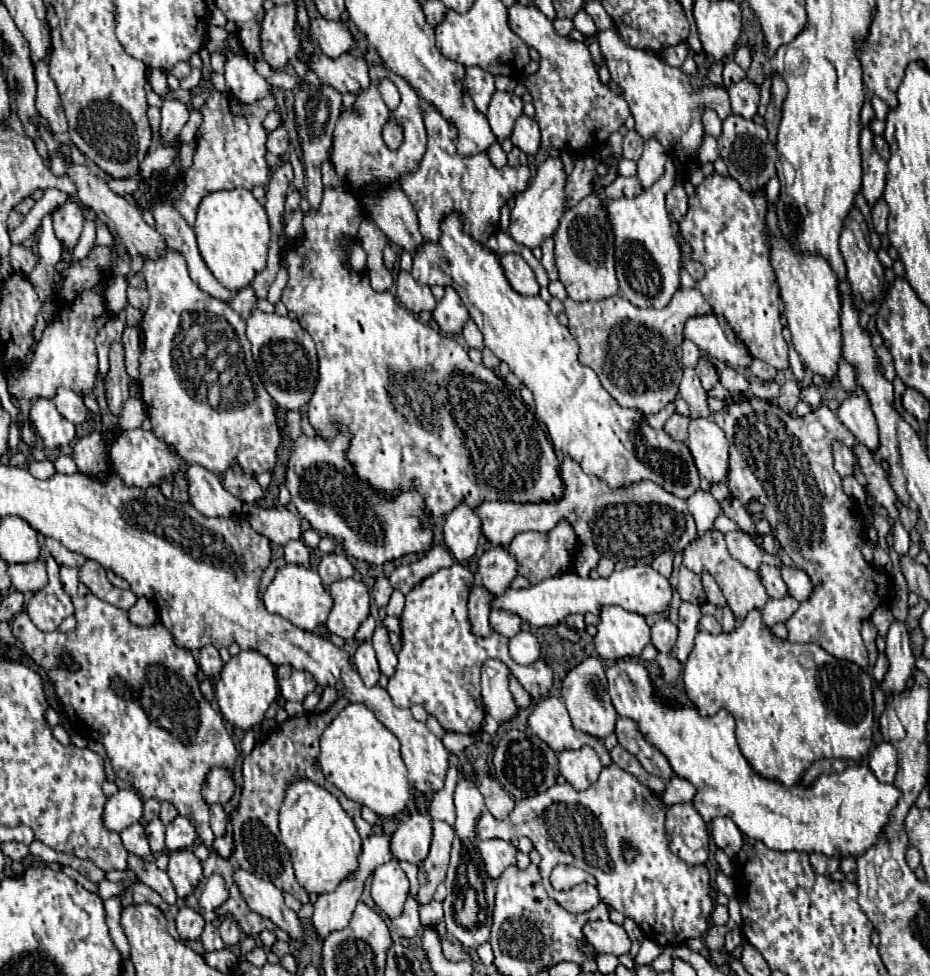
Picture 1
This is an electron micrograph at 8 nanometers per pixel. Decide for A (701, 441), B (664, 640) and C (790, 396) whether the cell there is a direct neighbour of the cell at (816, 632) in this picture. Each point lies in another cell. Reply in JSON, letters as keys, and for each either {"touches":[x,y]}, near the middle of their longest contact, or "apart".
{"A":{"touches":[727,443]},"B":"apart","C":{"touches":[783,408]}}

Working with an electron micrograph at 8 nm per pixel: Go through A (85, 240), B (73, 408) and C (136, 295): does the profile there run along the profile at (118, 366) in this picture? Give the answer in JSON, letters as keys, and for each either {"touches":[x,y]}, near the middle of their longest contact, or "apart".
{"A":"apart","B":"apart","C":"apart"}

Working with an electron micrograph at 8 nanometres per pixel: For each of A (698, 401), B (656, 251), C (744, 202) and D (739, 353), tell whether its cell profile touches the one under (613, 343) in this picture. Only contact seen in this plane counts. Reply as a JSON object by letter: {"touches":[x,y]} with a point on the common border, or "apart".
{"A":{"touches":[680,381]},"B":{"touches":[647,307]},"C":{"touches":[705,298]},"D":{"touches":[694,316]}}

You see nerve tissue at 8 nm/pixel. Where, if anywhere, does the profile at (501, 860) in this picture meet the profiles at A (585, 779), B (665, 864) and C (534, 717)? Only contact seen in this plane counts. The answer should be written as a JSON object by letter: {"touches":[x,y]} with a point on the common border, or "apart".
{"A":"apart","B":{"touches":[496,838]},"C":"apart"}

